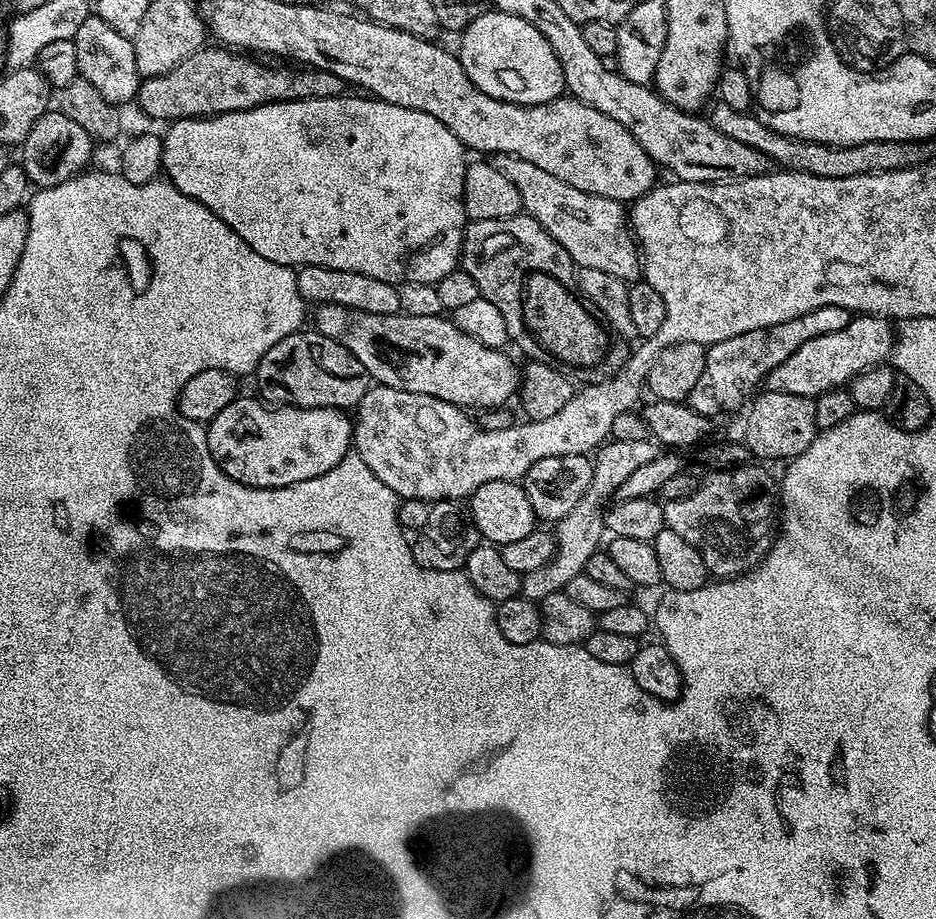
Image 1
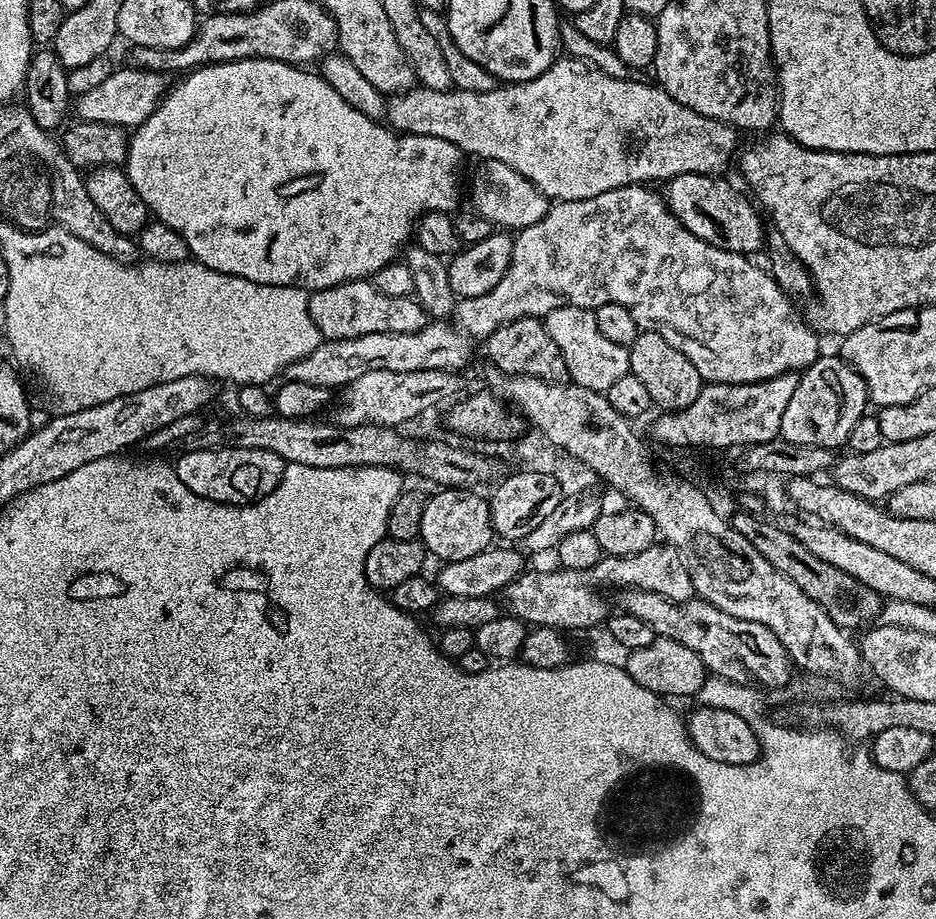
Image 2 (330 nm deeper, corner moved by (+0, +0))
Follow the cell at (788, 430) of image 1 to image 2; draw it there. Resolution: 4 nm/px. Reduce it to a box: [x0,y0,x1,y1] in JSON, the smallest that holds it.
[779,354,870,450]

